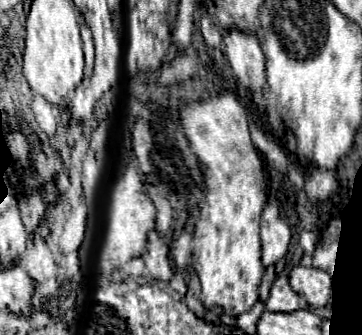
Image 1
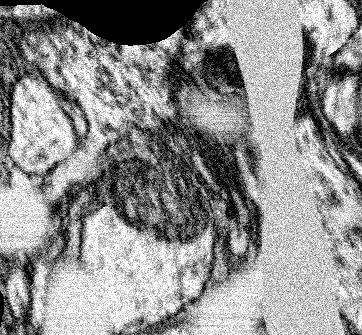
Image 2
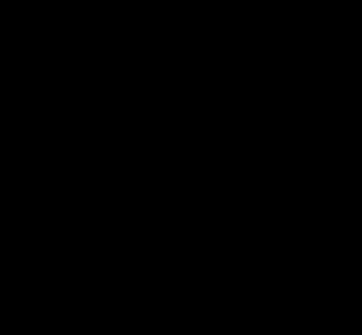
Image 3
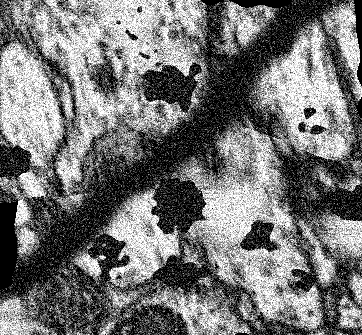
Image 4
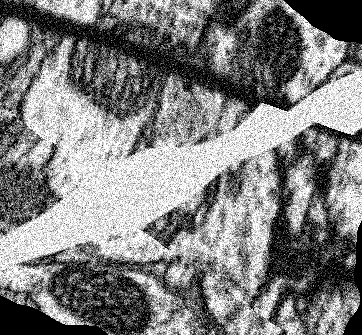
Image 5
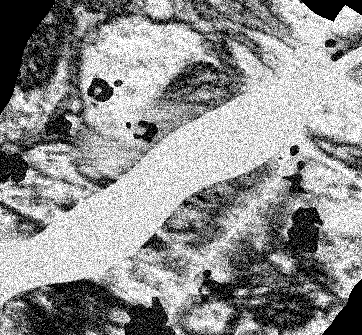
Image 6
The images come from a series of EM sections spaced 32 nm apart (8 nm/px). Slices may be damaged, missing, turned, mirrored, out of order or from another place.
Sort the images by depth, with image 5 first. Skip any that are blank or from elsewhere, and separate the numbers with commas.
5, 6, 2, 4, 1

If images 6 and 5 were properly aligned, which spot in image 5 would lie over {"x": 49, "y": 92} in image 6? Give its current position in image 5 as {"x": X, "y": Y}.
{"x": 149, "y": 290}

